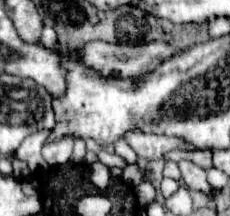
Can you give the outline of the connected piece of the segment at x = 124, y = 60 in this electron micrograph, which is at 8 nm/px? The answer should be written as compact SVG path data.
M90 41L78 53L82 63L88 67L96 67L98 71L120 73L120 75L140 75L144 71L152 71L156 63L172 57L176 53L174 47L166 43L146 43L146 45L112 45L104 41Z

